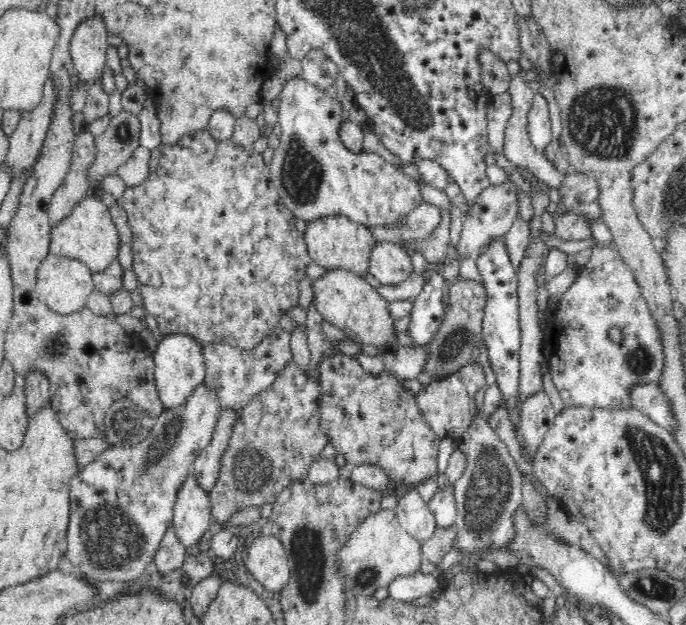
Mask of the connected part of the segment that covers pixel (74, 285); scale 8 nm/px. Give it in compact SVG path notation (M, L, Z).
M49 253L38 266L36 284L38 298L58 314L67 315L86 307L88 297L94 290L93 273L86 267L86 264L74 257Z

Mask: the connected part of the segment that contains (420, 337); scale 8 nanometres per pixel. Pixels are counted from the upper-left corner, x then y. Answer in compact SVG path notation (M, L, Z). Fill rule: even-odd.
M416 252L411 260L413 271L423 274L425 284L412 304L408 331L412 337L413 346L426 346L444 323L444 279L440 273L434 273L428 269L427 262L420 252Z

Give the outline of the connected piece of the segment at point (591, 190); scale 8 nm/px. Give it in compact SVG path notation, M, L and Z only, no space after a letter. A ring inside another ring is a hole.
M575 172L571 177L564 178L564 184L558 188L562 203L566 209L576 205L590 204L598 198L600 187L594 175Z

